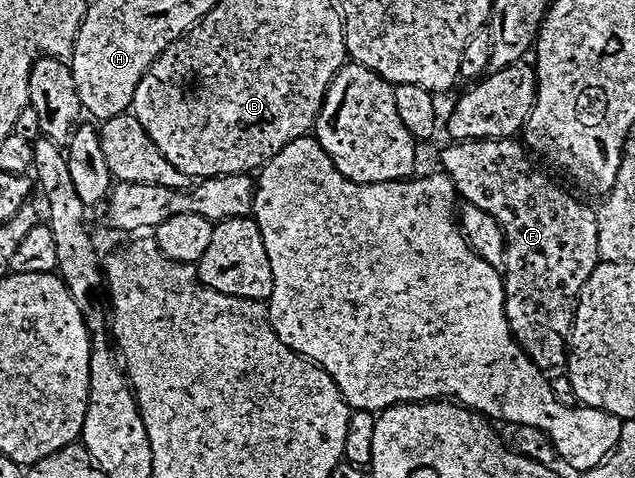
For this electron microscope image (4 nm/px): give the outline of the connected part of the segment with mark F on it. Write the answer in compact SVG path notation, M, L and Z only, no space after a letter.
M518 138L464 139L448 144L443 151L442 170L453 181L458 198L492 215L503 230L507 248L501 274L505 313L511 326L511 335L537 366L544 369L558 368L569 351L573 301L578 300L589 273L593 273L601 261L596 208L574 199L561 184L554 183L545 172L538 171L527 160L528 148Z

